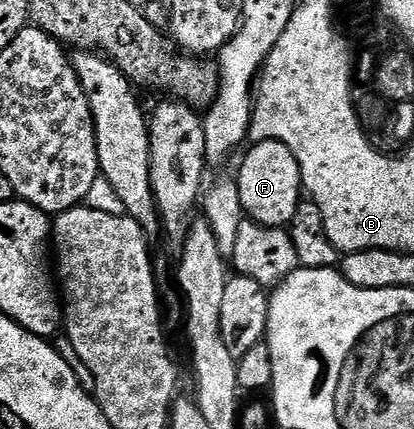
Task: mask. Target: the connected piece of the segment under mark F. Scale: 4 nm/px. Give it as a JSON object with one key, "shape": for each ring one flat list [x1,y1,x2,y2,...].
{"shape":[[256,141,250,147,239,165,237,178,243,212,259,225,286,227,305,193,297,159,280,141]]}

